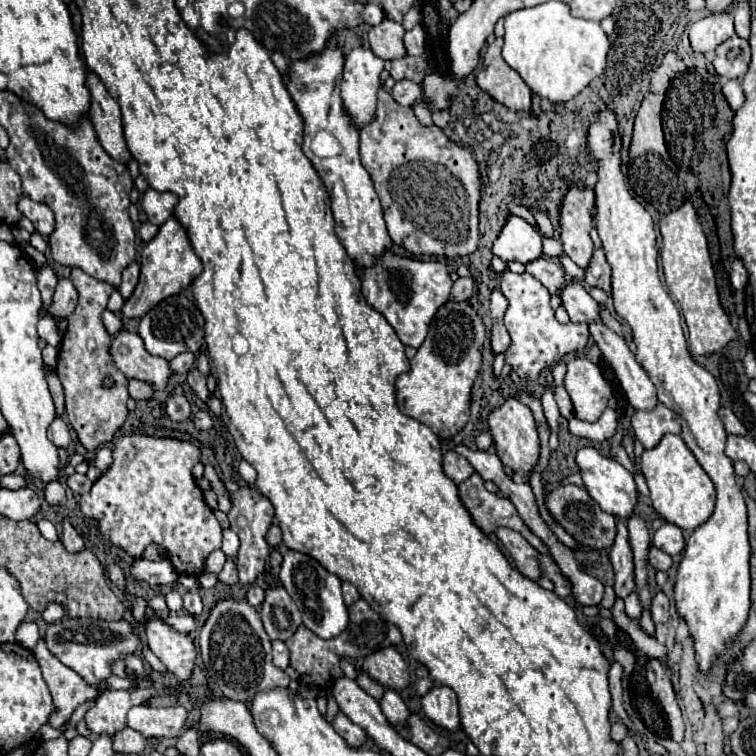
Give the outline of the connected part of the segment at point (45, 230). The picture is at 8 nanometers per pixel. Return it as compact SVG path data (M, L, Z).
M25 194L19 198L19 210L23 216L27 216L35 230L41 234L41 236L49 236L55 228L55 220L53 220L53 212L49 210L49 206L41 204L41 202L35 202L31 198L27 198Z

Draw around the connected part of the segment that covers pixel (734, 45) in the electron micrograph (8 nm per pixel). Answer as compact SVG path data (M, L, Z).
M731 36L729 40L717 46L713 68L717 70L719 76L737 80L747 72L749 60L751 60L749 42L739 36Z

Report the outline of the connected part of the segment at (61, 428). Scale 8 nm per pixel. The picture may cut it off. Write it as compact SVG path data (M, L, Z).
M55 418L49 426L49 440L57 446L57 448L67 448L69 442L71 442L71 436L69 436L69 428L65 424L63 418Z

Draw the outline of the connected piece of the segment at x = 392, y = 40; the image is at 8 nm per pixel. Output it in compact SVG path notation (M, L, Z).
M383 20L369 30L369 44L375 56L383 60L397 60L405 56L403 48L403 26L393 20Z

